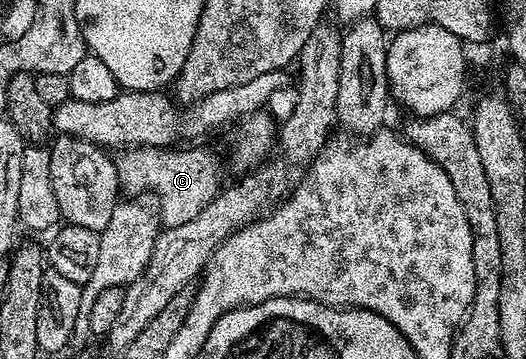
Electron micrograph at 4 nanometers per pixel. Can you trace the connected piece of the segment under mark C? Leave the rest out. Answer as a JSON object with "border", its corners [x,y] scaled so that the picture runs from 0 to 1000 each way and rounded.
{"border":[[[268,404],[230,423],[219,440],[217,457],[228,526],[243,535],[238,540],[291,538],[304,549],[300,616],[312,638],[361,621],[361,610],[369,610],[369,599],[390,582],[411,546],[420,513],[418,493],[411,485],[411,448],[388,415],[342,418],[342,409]]]}

